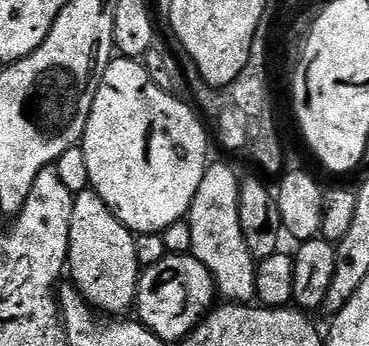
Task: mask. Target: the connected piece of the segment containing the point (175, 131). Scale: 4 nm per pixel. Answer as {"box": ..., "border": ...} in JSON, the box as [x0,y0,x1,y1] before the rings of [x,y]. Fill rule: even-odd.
{"box":[79,56,211,255],"border":[[[114,56],[97,85],[95,103],[91,107],[91,115],[87,119],[79,148],[83,155],[87,155],[87,175],[93,192],[99,195],[99,199],[103,199],[103,203],[107,203],[119,223],[126,225],[135,235],[163,234],[165,248],[170,254],[185,255],[193,248],[191,227],[186,218],[211,158],[209,137],[205,134],[200,119],[193,114],[193,109],[187,102],[180,101],[173,95],[170,90],[160,89],[153,82],[140,60]]]}

